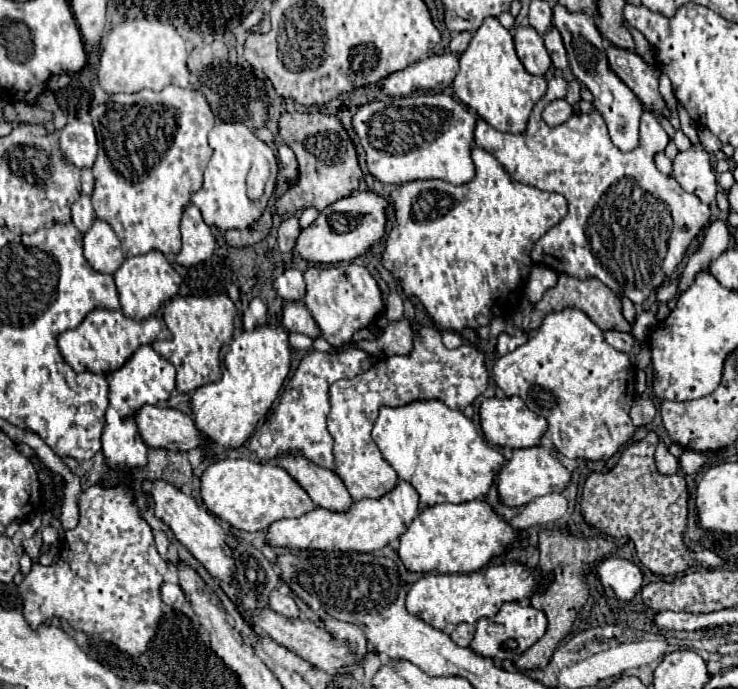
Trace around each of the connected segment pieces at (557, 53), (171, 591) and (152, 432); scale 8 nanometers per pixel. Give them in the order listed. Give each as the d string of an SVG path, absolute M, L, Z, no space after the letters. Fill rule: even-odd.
M552 29L550 33L544 35L544 43L546 43L546 49L552 57L552 63L556 69L566 69L568 67L568 55L566 55L566 49L564 49L564 43L562 43L562 35L558 29Z
M164 583L162 585L162 601L172 607L172 609L180 609L186 603L186 595L180 589L180 585L174 583Z
M144 405L136 411L136 425L142 441L148 447L160 447L170 451L190 451L204 447L206 441L194 427L190 415L184 415L170 407Z

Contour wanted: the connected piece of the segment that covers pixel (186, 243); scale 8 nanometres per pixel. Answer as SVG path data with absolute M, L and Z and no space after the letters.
M190 203L186 207L180 231L182 231L182 251L176 255L176 263L188 267L210 259L210 255L216 249L216 239L212 235L212 229L204 223L202 213L196 205Z

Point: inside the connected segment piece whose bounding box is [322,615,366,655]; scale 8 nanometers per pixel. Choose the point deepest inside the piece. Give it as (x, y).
(352, 633)

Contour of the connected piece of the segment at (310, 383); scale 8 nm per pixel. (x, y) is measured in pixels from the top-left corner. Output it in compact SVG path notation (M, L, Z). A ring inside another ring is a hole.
M348 349L344 353L320 353L320 351L312 351L308 353L298 369L294 371L294 375L290 377L288 385L284 387L282 399L278 403L278 407L268 415L266 423L250 437L250 451L256 453L256 457L262 463L276 463L280 455L288 455L288 453L300 453L302 457L306 457L308 461L312 461L318 467L326 467L326 469L334 469L334 455L332 455L332 435L326 429L326 417L330 413L330 395L328 395L328 387L338 381L338 379L346 379L346 377L356 377L364 371L368 371L372 367L372 357L366 351L360 349ZM262 433L270 433L274 437L270 447L262 447L258 443L258 437Z

